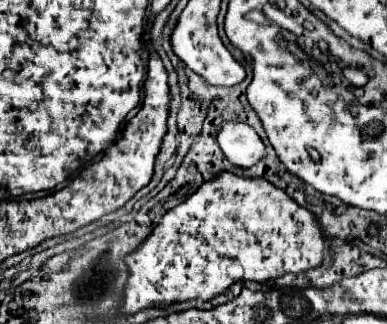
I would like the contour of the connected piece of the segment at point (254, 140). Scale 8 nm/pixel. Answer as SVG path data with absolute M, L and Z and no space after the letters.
M242 122L226 124L226 128L218 132L218 144L224 156L234 166L240 166L240 168L254 166L266 154L260 136L248 124L242 124Z

